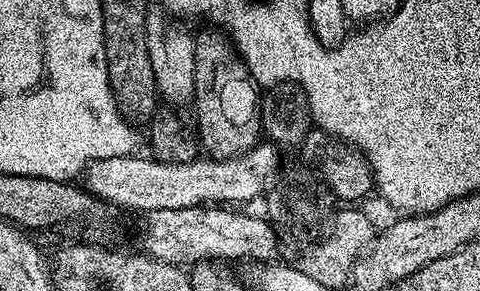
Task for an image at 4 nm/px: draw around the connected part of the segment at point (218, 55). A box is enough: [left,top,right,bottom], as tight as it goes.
[192,29,261,160]

